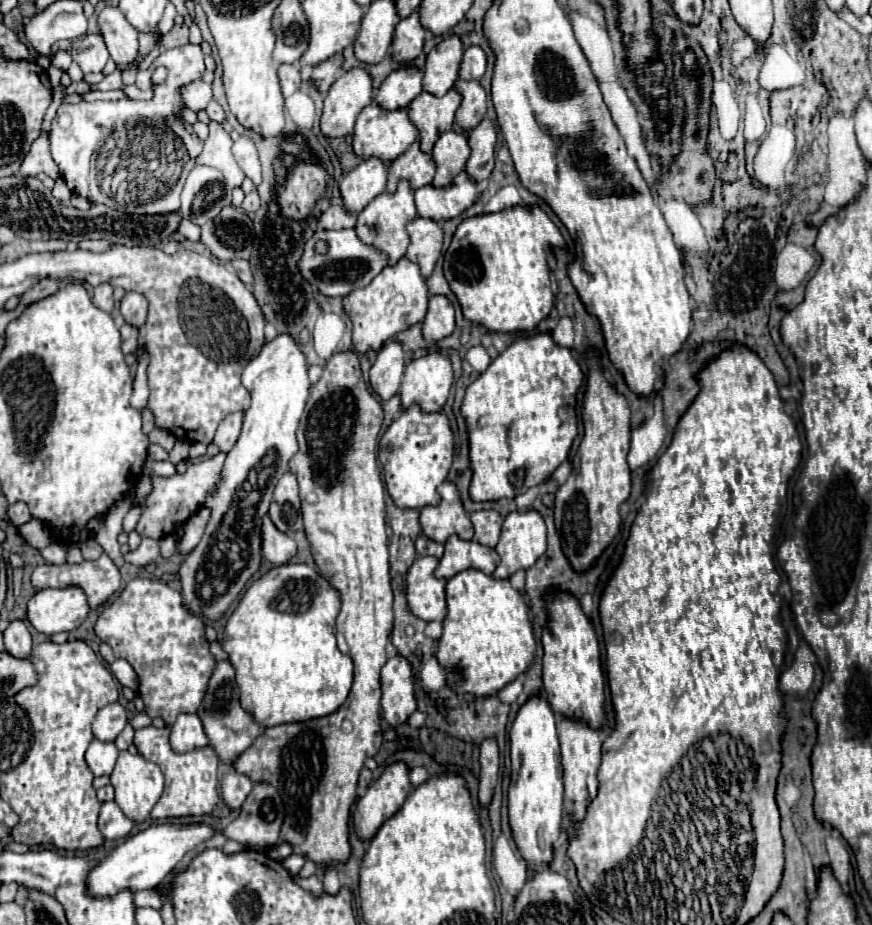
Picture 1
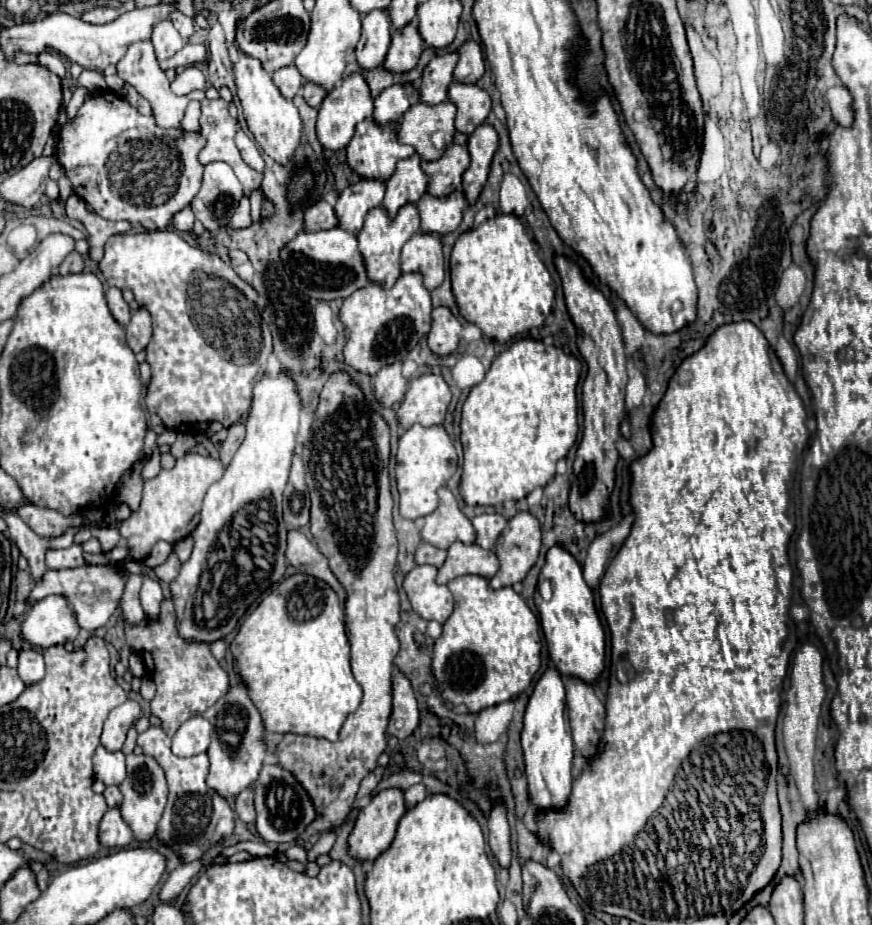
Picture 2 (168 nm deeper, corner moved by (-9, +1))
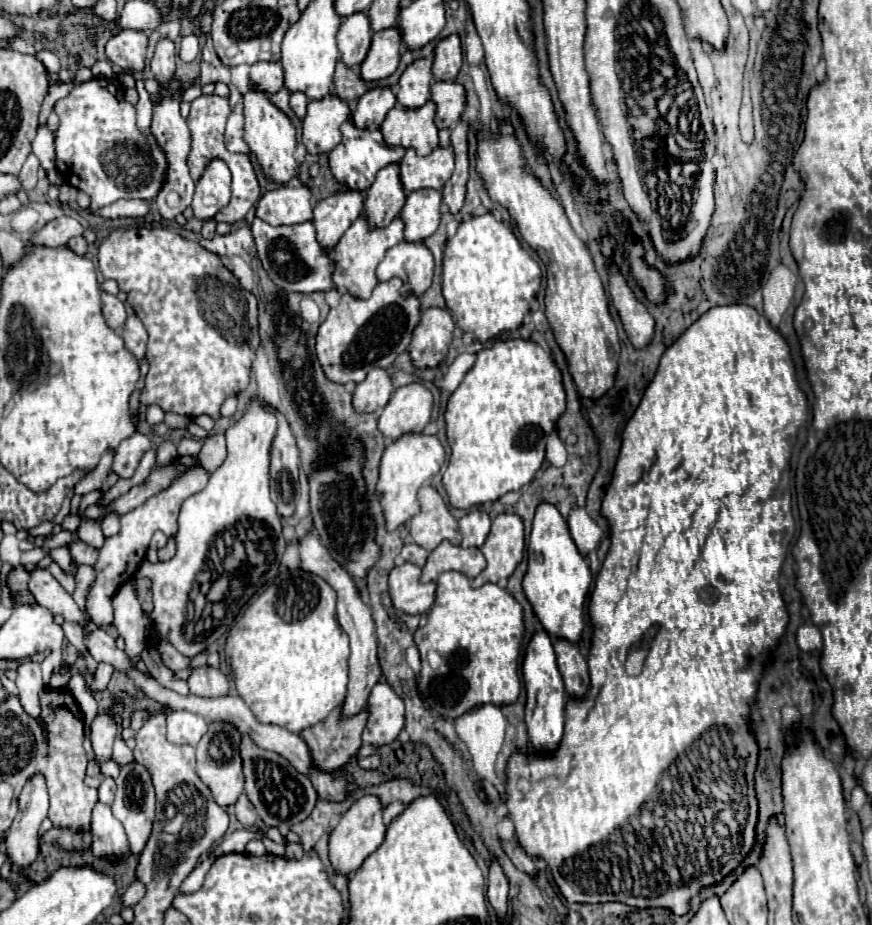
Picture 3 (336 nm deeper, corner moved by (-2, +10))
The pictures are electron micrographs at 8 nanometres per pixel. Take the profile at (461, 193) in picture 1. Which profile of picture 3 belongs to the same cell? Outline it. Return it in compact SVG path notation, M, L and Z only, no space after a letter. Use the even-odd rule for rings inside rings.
M418 189L412 191L406 199L406 211L400 211L400 217L404 217L406 225L406 237L412 237L412 241L422 241L430 237L438 225L440 225L440 205L442 195L436 189Z

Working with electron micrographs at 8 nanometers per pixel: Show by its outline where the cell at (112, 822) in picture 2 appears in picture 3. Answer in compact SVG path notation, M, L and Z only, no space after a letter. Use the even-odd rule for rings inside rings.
M96 803L90 821L92 853L98 857L120 857L128 853L128 839L120 821L114 819L112 811L104 803Z

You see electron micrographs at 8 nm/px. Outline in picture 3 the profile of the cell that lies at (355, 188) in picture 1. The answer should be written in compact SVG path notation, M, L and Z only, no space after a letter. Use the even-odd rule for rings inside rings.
M348 189L338 191L326 199L322 199L314 209L314 225L320 237L320 245L332 249L344 231L356 221L356 217L364 209L364 191Z

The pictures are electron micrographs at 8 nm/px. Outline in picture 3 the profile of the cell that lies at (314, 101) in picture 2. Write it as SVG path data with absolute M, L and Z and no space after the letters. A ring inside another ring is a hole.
M296 91L296 93L290 95L290 107L294 109L294 113L298 117L304 117L306 115L306 105L308 105L308 97L304 93Z

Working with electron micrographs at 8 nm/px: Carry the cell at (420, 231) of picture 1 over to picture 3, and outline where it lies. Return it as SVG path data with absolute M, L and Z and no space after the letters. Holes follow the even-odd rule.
M400 241L388 249L376 275L378 281L400 277L416 295L422 295L432 283L434 257L424 241Z

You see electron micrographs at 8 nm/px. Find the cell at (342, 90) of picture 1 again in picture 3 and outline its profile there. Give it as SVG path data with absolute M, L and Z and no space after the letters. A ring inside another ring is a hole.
M328 93L322 99L308 103L308 113L302 123L302 143L310 153L328 153L342 141L340 125L350 119L352 111L346 99Z

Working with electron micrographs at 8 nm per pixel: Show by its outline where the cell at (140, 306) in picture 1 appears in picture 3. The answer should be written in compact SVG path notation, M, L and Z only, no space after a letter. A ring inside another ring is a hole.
M128 315L126 323L124 323L124 333L120 333L120 335L122 335L124 343L126 343L126 349L136 359L142 359L144 351L146 351L146 339L148 339L142 321L136 315Z

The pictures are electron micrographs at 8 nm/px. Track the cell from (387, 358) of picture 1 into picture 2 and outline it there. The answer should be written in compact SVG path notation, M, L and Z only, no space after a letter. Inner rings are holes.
M399 362L377 372L373 382L373 394L383 408L395 408L403 400L405 390L407 390L407 380L401 376Z

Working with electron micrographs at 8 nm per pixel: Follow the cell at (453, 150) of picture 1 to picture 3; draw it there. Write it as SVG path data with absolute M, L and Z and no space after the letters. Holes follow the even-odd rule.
M436 147L430 155L420 157L414 149L408 149L400 161L400 179L406 191L416 191L422 187L442 189L454 171L454 151L452 147Z

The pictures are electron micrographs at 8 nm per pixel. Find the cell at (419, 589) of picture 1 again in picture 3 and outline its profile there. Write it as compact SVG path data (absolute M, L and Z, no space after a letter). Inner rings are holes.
M402 563L388 577L392 603L408 615L428 613L436 601L436 583L422 583L420 573L422 569L418 565Z

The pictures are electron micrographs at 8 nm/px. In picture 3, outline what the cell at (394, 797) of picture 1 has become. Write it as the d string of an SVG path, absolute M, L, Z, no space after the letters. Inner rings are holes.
M364 795L356 799L352 807L344 813L340 823L330 833L330 843L328 843L330 861L336 871L352 875L364 863L364 859L380 847L386 835L386 823L382 819L382 813L384 813L384 805L376 795Z

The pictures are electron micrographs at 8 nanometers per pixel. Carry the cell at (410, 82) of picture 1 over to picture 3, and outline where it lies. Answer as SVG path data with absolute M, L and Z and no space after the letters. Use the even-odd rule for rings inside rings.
M374 87L358 99L358 107L352 113L352 123L362 129L378 129L386 113L396 105L396 95L390 87Z

